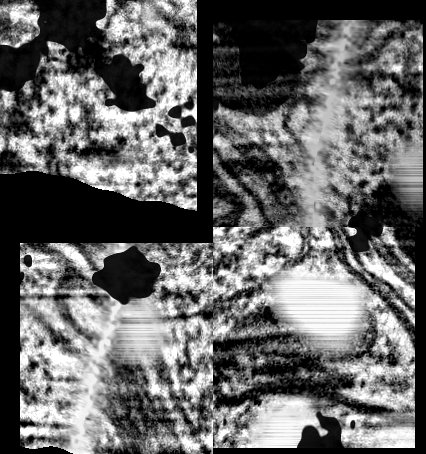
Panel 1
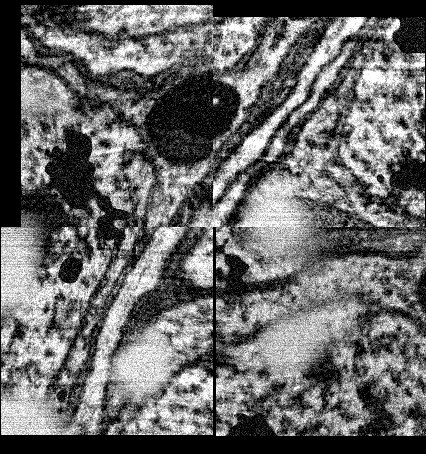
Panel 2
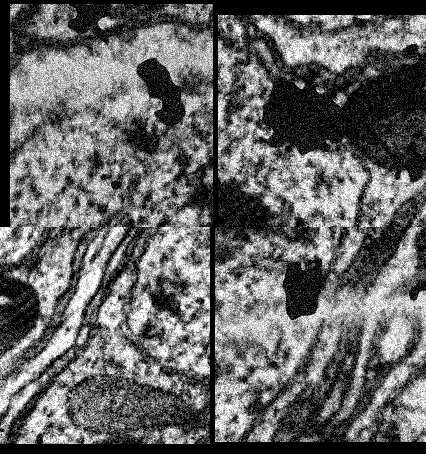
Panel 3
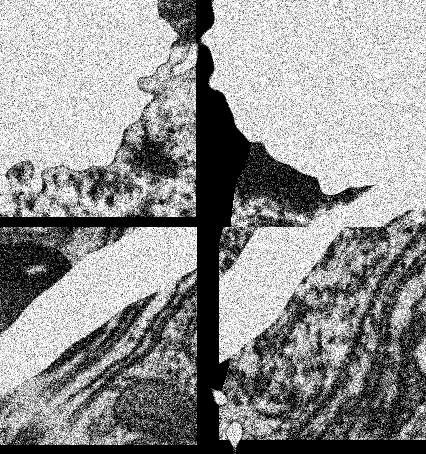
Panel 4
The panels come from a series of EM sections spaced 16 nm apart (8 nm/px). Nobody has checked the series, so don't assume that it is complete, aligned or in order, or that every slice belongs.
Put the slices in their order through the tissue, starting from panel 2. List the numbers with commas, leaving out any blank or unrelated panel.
2, 4, 1, 3

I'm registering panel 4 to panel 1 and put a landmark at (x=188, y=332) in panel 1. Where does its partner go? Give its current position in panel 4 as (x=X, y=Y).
(x=319, y=330)

